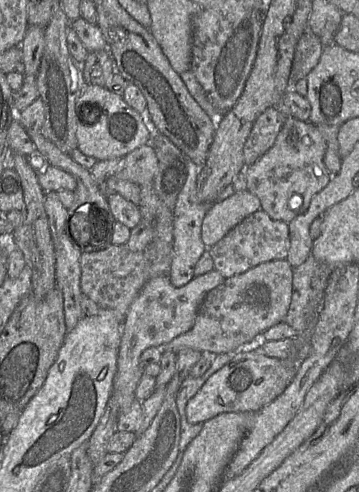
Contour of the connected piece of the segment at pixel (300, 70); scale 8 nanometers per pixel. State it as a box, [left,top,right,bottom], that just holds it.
[290,31,323,85]

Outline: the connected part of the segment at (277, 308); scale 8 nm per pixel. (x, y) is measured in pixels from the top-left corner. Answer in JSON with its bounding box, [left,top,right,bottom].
[160,260,293,354]

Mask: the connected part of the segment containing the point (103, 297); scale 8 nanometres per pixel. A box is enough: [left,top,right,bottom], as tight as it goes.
[80,244,151,322]

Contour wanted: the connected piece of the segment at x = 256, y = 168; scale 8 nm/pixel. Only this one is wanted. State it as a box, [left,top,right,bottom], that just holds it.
[244,116,330,223]

